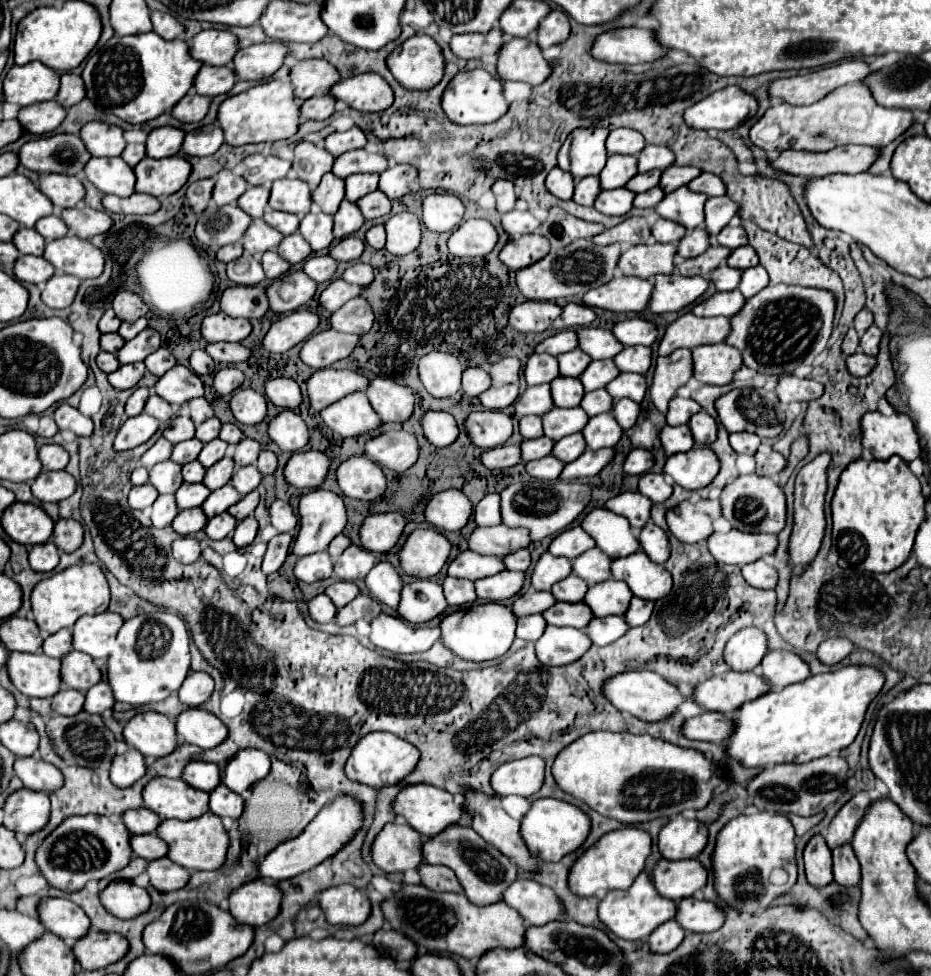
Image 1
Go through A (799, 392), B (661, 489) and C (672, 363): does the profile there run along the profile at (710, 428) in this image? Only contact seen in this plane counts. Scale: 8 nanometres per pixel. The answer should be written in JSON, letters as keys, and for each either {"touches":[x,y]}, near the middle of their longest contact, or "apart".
{"A":"apart","B":"apart","C":"apart"}

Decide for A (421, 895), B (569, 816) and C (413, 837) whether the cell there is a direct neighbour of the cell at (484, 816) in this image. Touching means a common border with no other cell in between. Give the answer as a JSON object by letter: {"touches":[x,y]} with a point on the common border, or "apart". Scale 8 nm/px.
{"A":"apart","B":{"touches":[526,844]},"C":"apart"}

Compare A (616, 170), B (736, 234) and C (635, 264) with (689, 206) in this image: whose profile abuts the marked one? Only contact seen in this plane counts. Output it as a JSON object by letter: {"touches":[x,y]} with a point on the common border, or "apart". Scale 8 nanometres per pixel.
{"A":"apart","B":"apart","C":"apart"}

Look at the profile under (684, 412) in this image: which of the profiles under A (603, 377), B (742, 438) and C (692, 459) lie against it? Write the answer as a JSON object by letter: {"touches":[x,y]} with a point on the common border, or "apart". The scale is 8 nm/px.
{"A":"apart","B":"apart","C":"apart"}

